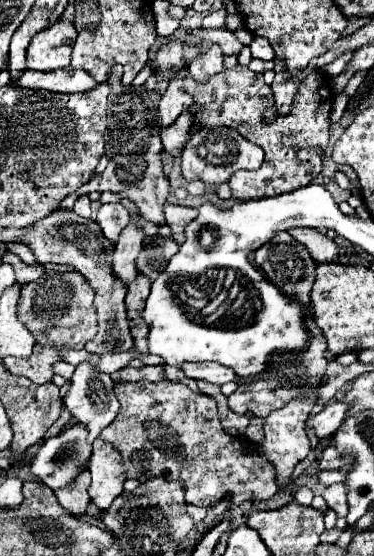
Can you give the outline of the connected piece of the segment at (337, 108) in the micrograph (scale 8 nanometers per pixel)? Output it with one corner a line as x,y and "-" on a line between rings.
336,93
334,95
334,101
332,101
332,123
338,123
344,109
346,109
346,103
348,103
348,97
342,95
342,93

